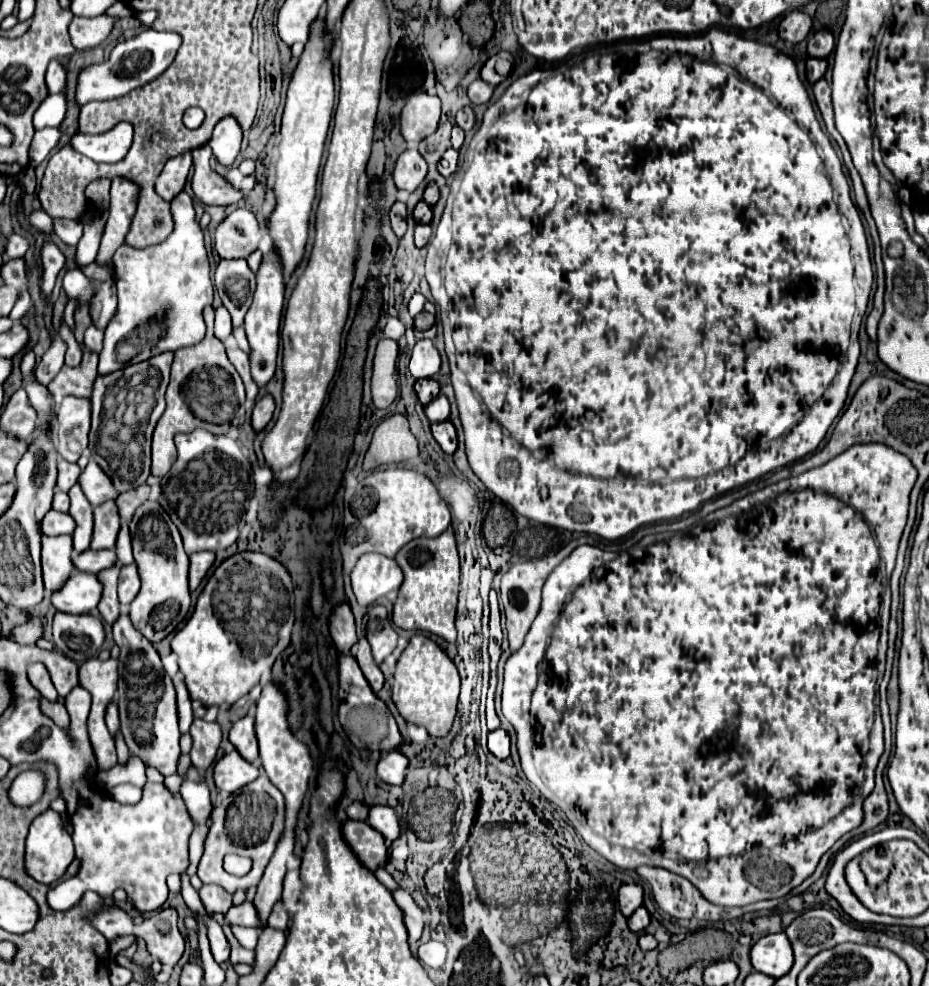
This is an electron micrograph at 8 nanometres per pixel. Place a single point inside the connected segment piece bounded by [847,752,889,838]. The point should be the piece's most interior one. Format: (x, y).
(875, 806)

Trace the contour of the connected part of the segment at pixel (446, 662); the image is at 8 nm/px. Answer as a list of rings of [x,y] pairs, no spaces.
[[[413,636],[397,660],[395,682],[391,690],[391,698],[399,710],[399,714],[417,726],[423,726],[429,736],[445,736],[451,730],[457,698],[459,698],[459,674],[449,656],[427,636]]]

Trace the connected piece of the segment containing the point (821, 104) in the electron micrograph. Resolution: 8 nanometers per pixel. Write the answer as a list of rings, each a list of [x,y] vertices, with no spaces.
[[[821,78],[817,84],[813,84],[813,94],[815,94],[815,102],[817,102],[817,108],[821,112],[821,118],[827,126],[827,132],[833,136],[833,140],[839,144],[841,150],[845,150],[845,142],[843,138],[839,136],[839,132],[835,130],[835,124],[833,124],[833,108],[831,108],[831,86],[825,82],[825,78]]]

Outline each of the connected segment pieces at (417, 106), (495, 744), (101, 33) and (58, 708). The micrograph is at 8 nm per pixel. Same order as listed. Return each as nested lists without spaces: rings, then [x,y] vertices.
[[[425,92],[413,94],[399,114],[401,136],[407,142],[421,142],[437,130],[441,116],[441,102],[437,96]]]
[[[503,728],[491,730],[489,732],[489,750],[497,756],[497,758],[507,758],[509,756],[509,734]]]
[[[73,16],[69,24],[69,36],[75,50],[85,50],[101,44],[109,36],[113,24],[115,20],[109,16],[95,16],[95,18]]]
[[[43,698],[43,700],[41,700],[41,710],[43,710],[59,728],[63,728],[63,730],[69,728],[69,714],[67,714],[67,710],[65,710],[63,704],[59,704],[59,702],[49,704],[49,700]]]

